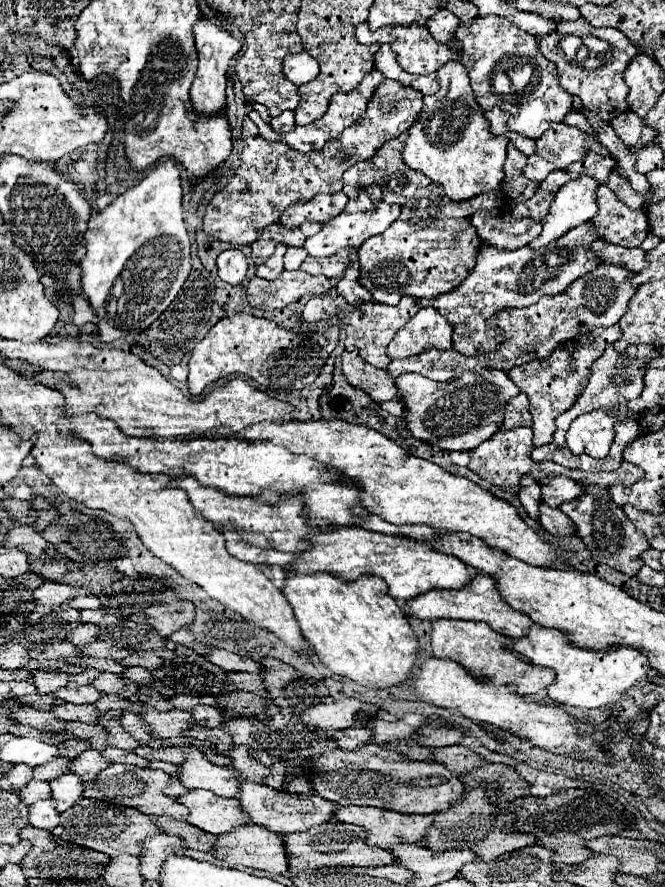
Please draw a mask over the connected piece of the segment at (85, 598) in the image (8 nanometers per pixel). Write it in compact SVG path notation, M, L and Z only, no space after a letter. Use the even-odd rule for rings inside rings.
M85 594L82 596L78 595L75 598L73 598L68 603L68 606L79 610L83 609L96 610L101 607L101 603L97 596L93 594Z

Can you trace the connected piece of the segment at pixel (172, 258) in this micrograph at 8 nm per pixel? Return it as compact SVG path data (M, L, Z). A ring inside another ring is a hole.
M167 158L157 164L139 184L119 194L107 208L89 218L85 232L87 254L81 260L81 284L91 308L99 316L99 334L103 342L113 342L119 338L133 340L141 330L159 318L187 280L191 272L191 240L183 224L181 198L183 190L177 164L173 158Z

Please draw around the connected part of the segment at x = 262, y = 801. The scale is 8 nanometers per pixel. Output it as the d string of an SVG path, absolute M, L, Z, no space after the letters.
M243 782L241 794L237 796L237 800L241 802L243 810L251 816L253 824L267 826L269 830L279 834L303 832L321 822L329 822L335 818L335 808L337 808L335 802L325 800L319 794L291 794L291 792L273 790L265 784L255 784L255 782Z

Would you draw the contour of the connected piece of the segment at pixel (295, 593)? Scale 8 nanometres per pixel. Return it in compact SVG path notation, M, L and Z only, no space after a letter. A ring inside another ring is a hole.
M287 570L283 596L293 608L303 636L309 640L319 660L325 666L329 666L333 674L347 676L367 688L389 688L409 678L411 668L415 666L417 638L413 630L409 628L409 622L403 610L395 604L391 596L387 596L387 586L381 576L363 574L359 580L341 580L331 572L297 574Z

